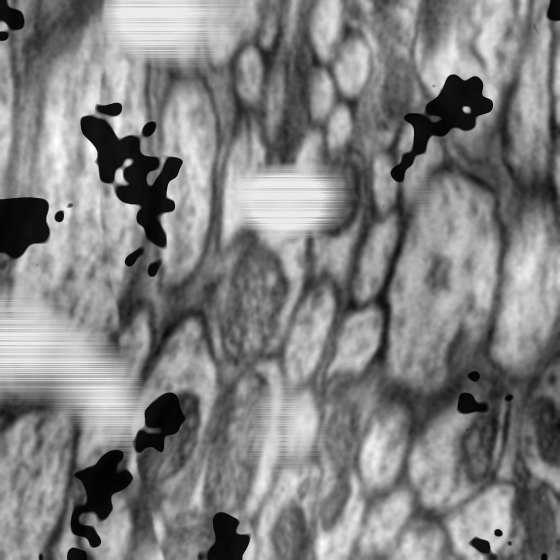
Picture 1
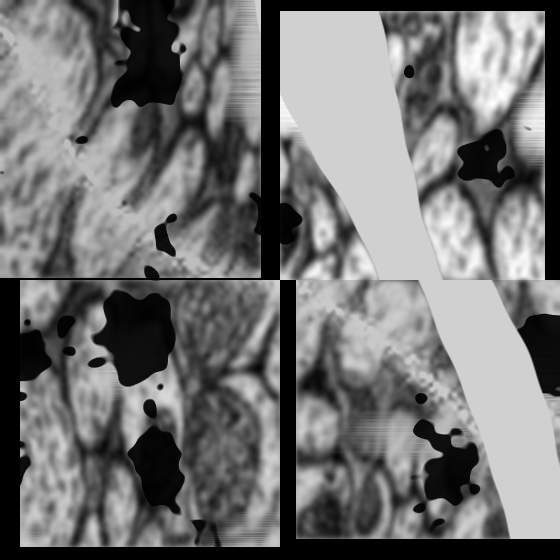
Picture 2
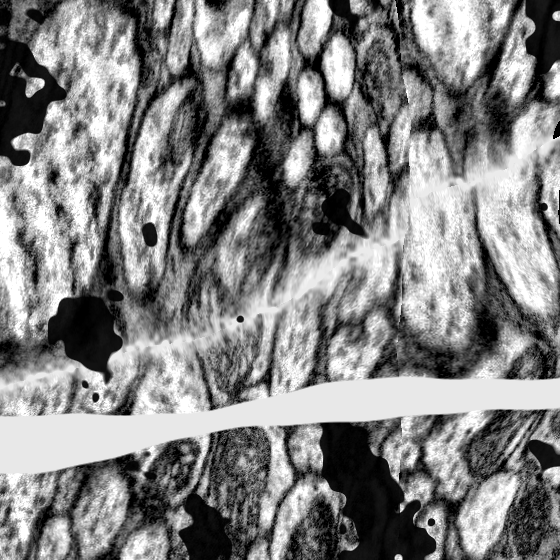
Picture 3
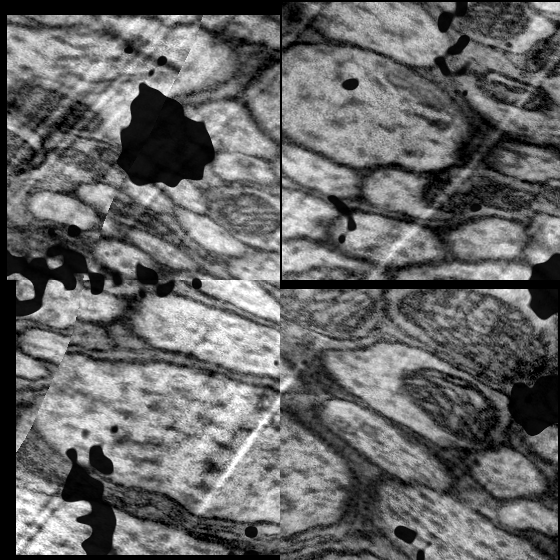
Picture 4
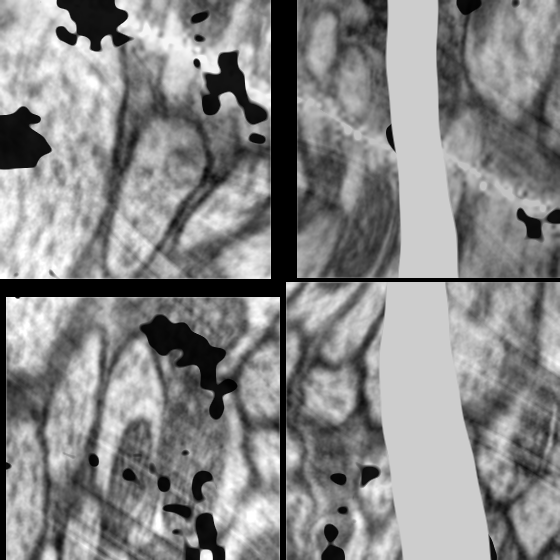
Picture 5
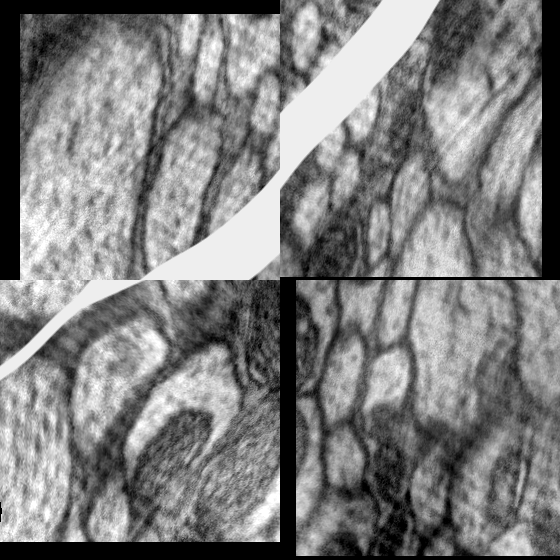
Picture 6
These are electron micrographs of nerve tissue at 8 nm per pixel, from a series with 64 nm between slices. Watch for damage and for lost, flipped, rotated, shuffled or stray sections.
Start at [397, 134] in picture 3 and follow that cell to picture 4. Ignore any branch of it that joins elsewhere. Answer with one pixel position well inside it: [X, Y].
[224, 125]

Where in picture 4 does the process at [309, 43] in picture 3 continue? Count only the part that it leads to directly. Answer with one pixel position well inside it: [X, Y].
[68, 209]

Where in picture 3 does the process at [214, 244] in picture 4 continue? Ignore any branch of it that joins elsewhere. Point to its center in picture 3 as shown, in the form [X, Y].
[303, 153]

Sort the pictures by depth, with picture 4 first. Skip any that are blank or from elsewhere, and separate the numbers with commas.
4, 6, 1, 5, 2, 3

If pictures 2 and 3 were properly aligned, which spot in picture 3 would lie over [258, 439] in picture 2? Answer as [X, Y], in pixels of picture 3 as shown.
[273, 458]

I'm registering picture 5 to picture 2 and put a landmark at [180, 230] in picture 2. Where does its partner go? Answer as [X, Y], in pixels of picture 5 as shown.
[231, 238]

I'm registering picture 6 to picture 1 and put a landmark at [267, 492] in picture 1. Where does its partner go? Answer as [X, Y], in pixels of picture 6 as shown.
[304, 514]

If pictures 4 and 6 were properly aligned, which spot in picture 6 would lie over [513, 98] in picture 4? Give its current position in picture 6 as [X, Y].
[500, 494]

